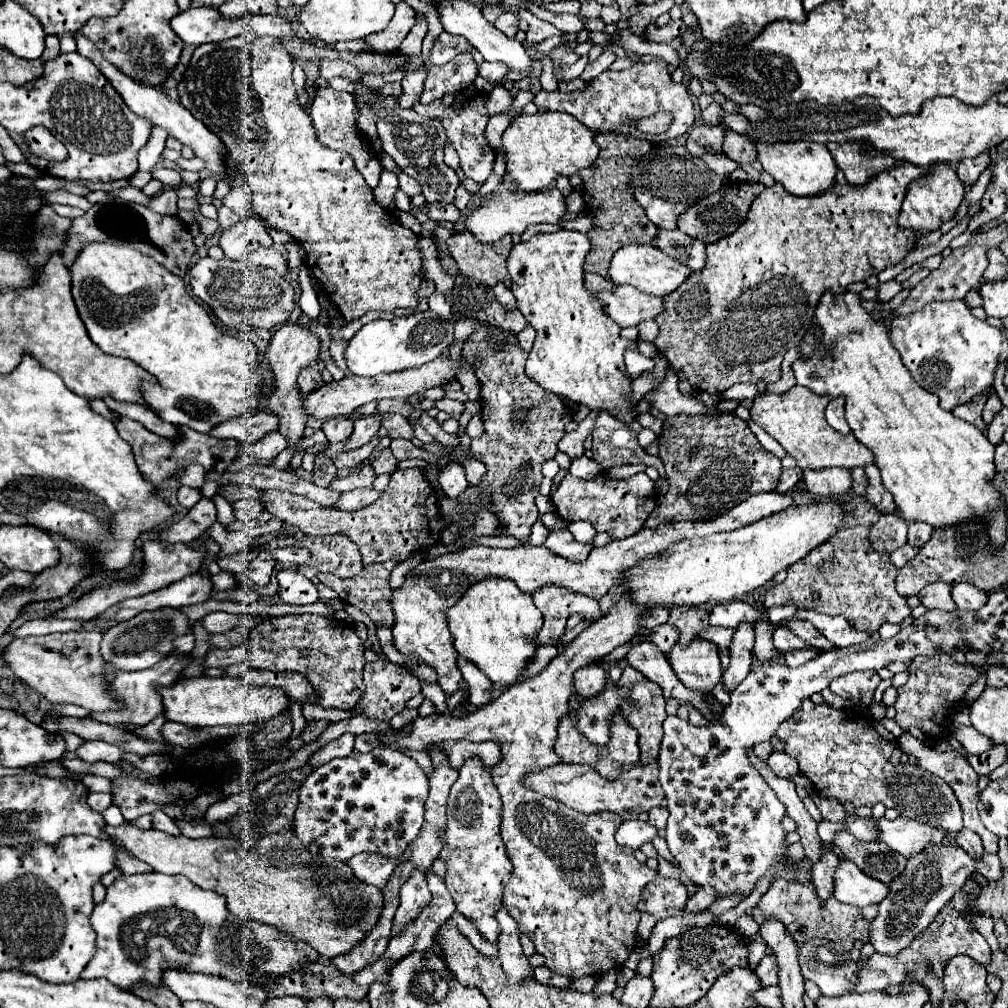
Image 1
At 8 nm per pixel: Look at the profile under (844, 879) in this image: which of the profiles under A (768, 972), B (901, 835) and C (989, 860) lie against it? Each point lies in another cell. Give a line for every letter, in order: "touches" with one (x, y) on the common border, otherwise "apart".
A: apart
B: apart
C: touches (886, 895)

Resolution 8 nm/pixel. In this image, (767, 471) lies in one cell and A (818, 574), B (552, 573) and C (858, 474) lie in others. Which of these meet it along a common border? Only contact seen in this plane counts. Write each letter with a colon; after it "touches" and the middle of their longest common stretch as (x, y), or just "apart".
A: apart
B: touches (712, 517)
C: apart

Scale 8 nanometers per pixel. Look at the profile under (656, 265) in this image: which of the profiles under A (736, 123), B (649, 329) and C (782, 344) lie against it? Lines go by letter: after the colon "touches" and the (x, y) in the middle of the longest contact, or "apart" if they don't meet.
A: apart
B: apart
C: touches (680, 284)

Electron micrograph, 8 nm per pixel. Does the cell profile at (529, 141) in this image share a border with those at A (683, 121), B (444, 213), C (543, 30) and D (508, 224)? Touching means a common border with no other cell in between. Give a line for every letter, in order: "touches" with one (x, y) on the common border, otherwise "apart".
A: touches (575, 117)
B: apart
C: apart
D: touches (535, 191)

